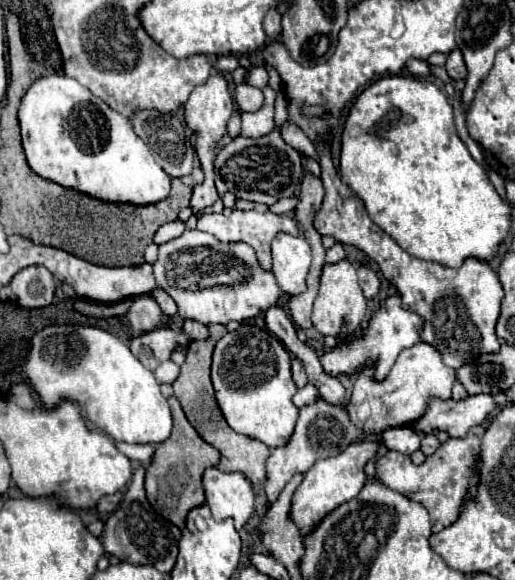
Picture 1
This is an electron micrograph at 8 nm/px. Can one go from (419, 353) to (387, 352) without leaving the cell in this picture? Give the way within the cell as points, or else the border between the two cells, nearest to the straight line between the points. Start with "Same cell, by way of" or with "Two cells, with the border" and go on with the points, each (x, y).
Two cells, with the border (383, 380), (390, 373), (400, 352), (411, 348), (414, 344), (421, 341)

